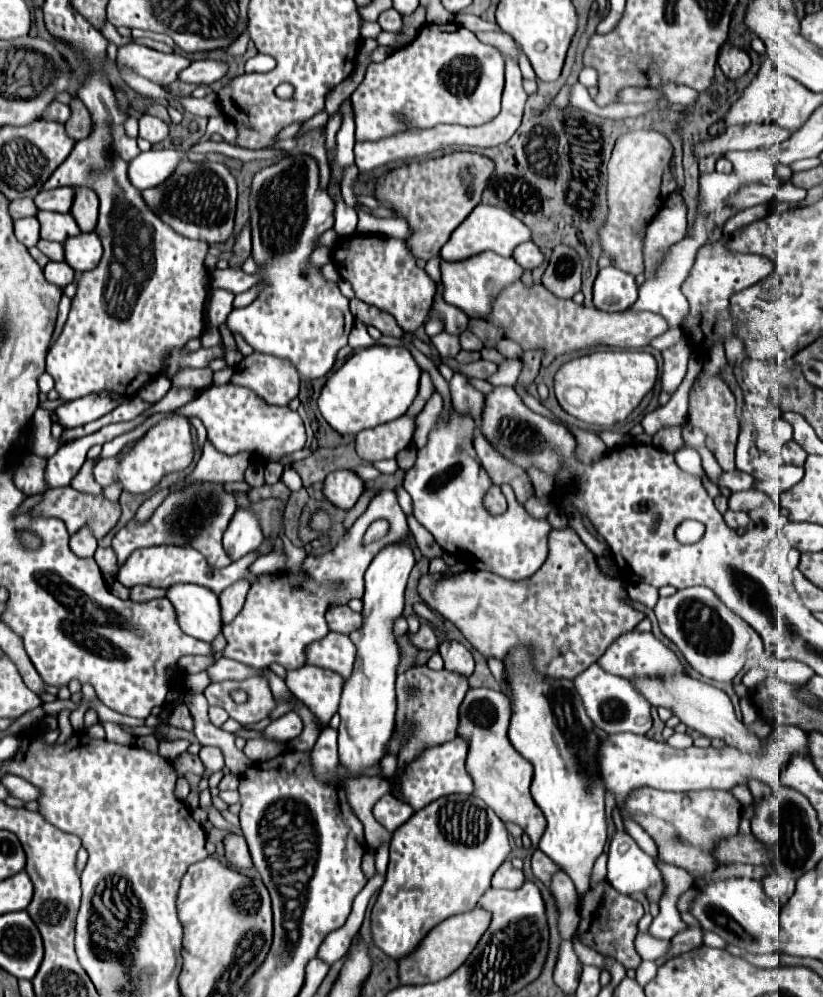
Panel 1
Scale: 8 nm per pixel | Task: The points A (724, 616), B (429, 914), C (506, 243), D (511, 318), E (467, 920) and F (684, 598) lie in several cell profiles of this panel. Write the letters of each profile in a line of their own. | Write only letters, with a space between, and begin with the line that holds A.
A F
B
C
D
E

